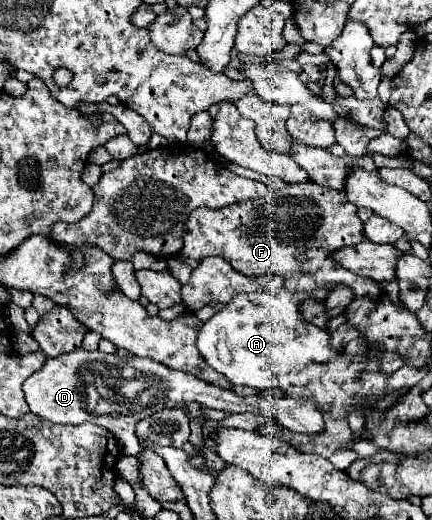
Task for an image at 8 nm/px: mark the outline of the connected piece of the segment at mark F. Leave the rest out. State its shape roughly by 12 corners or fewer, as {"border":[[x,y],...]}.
{"border":[[316,182],[194,210],[182,254],[280,274],[308,296],[380,282],[332,258],[366,238],[344,192]]}

